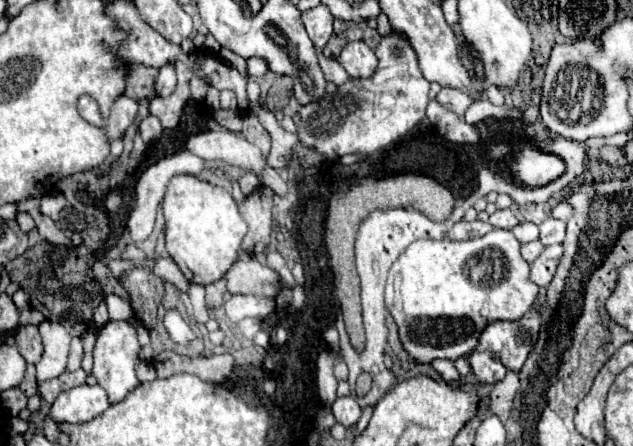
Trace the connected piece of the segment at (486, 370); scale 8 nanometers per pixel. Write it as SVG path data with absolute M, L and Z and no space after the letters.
M474 352L470 356L470 366L472 366L474 376L482 384L496 384L506 374L504 364L500 360L496 360L492 352Z

